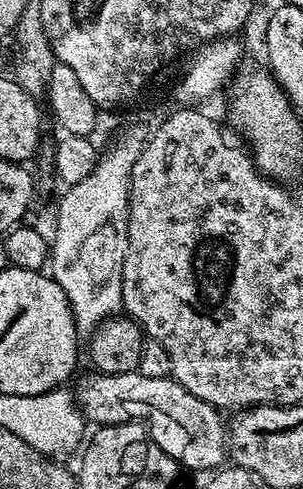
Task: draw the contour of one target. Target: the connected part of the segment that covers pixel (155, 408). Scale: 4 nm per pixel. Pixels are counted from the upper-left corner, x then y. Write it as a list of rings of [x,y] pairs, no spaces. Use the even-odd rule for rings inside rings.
[[[139,371],[132,373],[116,373],[115,375],[103,375],[101,373],[91,374],[91,379],[82,383],[82,392],[76,395],[76,402],[82,408],[82,414],[87,420],[90,419],[94,425],[107,427],[117,423],[129,423],[131,421],[142,424],[149,431],[151,437],[183,468],[190,471],[213,472],[221,468],[228,459],[228,427],[220,416],[219,408],[210,403],[200,401],[184,385],[180,385],[173,377],[144,377]]]

